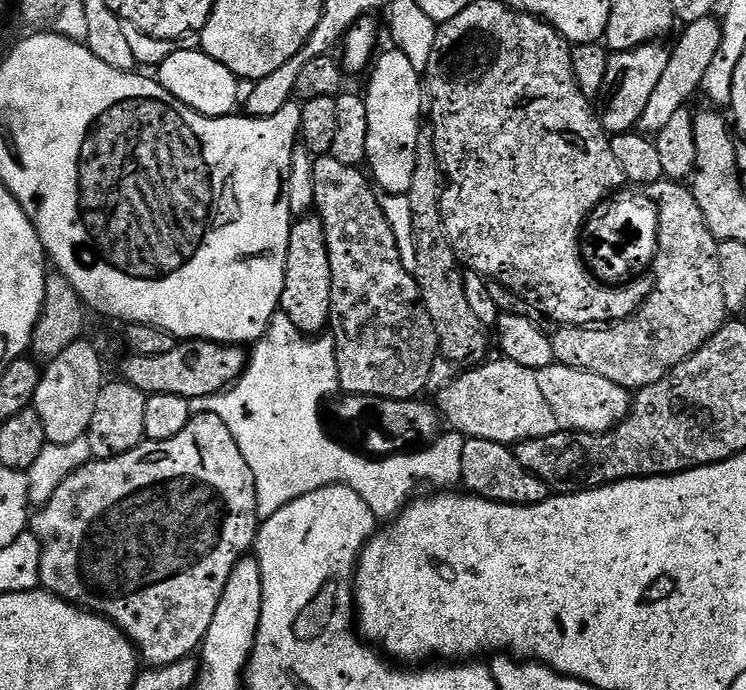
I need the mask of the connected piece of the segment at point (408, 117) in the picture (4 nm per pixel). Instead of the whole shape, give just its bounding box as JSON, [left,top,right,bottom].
[364,50,426,196]

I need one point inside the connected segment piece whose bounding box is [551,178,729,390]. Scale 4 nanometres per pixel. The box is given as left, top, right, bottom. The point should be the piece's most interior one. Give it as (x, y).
(685, 308)

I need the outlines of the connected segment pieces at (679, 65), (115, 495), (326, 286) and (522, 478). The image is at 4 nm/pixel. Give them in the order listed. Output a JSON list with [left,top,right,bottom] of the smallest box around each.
[[638,16,721,134],[30,412,261,668],[279,214,332,336],[460,439,550,504]]

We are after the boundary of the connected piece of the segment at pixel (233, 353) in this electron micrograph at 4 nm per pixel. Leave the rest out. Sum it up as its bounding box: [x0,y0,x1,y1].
[120,340,249,400]

